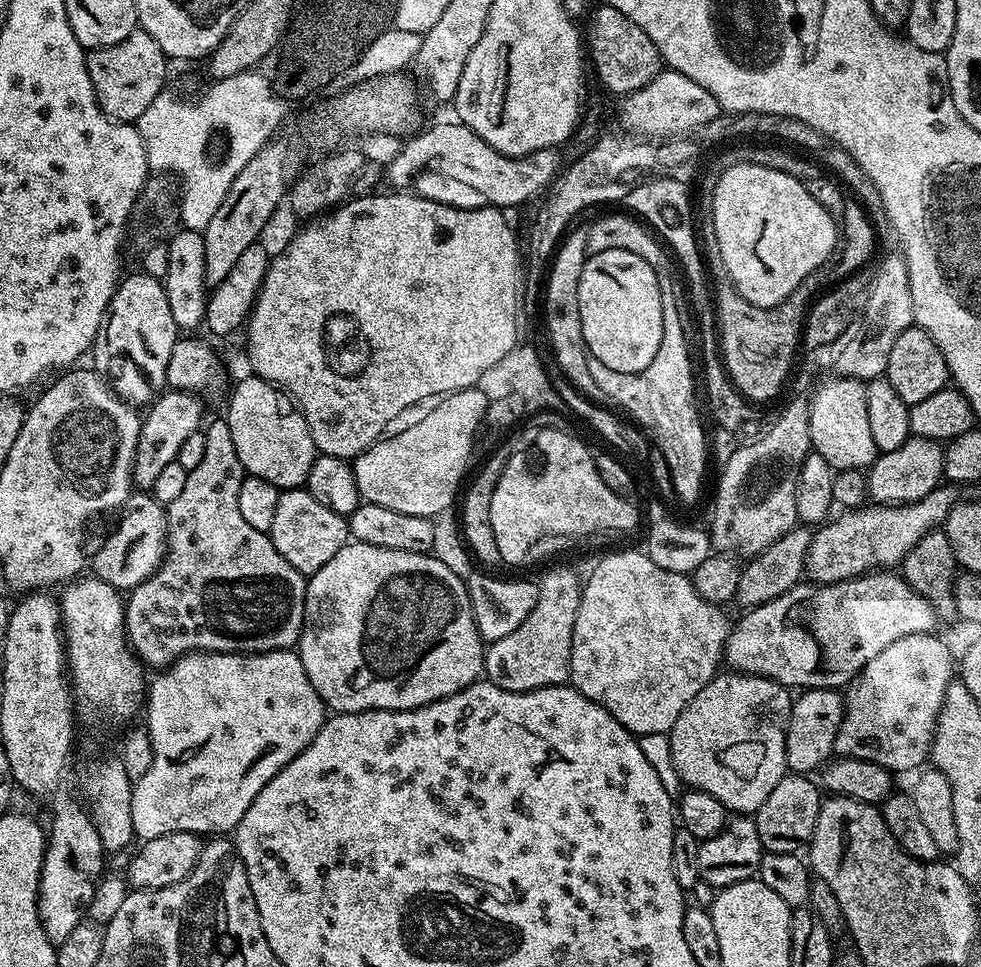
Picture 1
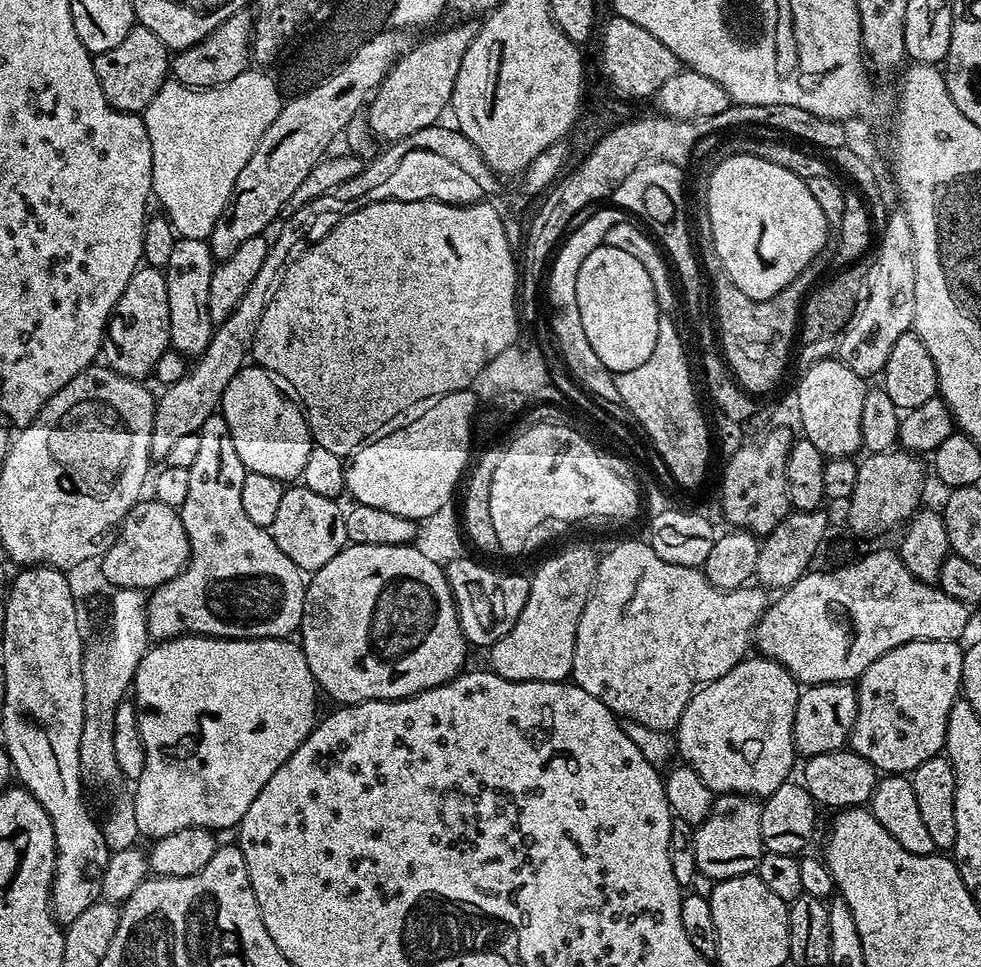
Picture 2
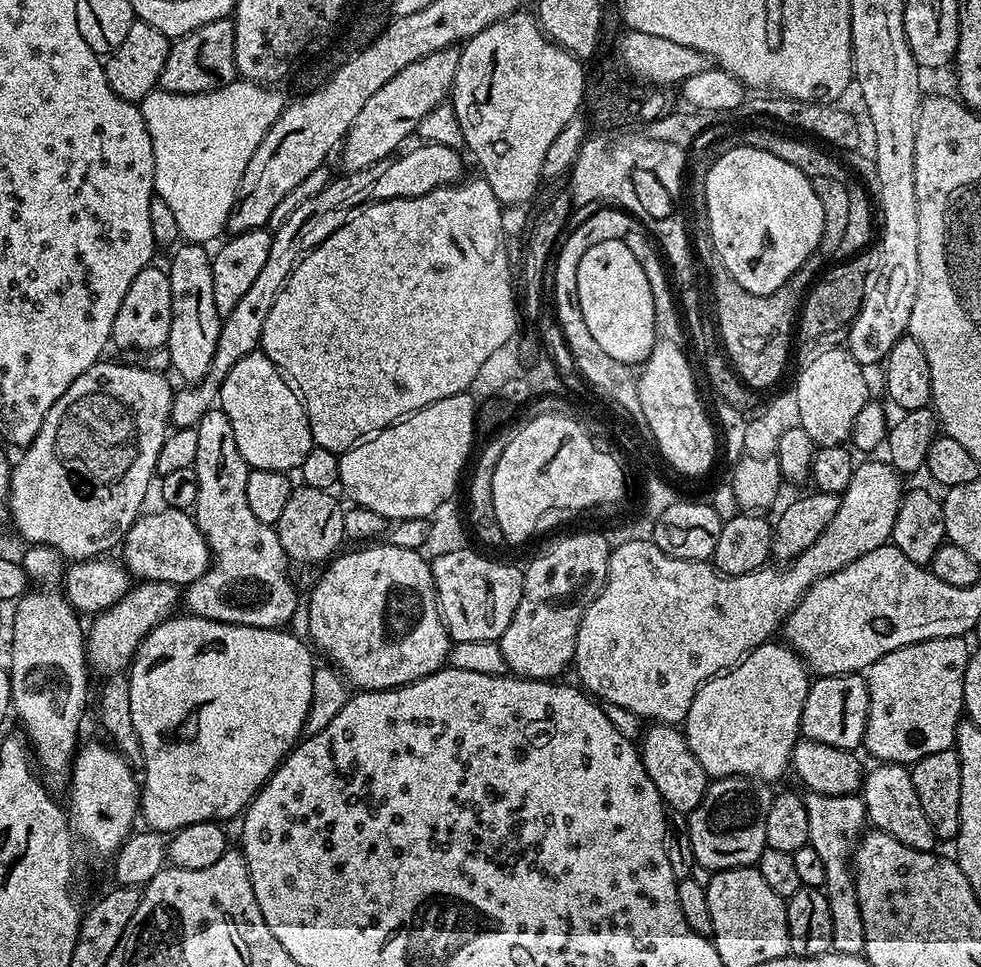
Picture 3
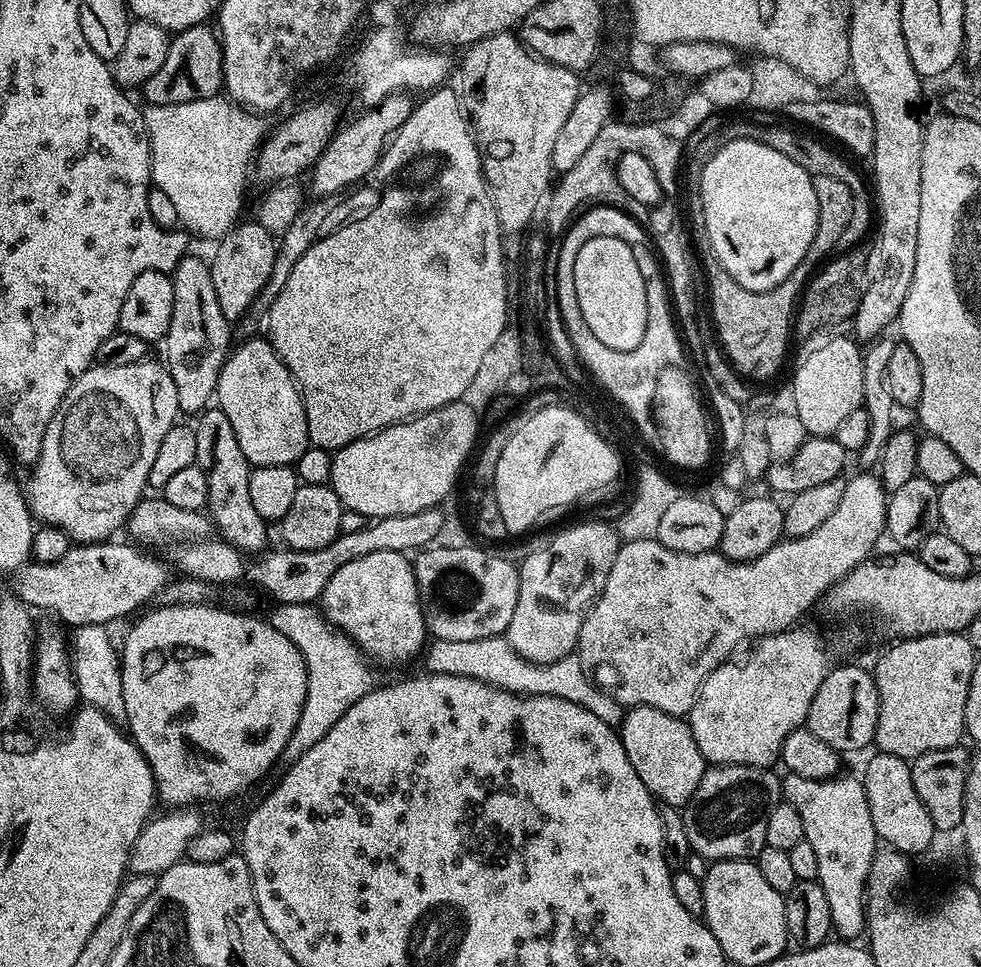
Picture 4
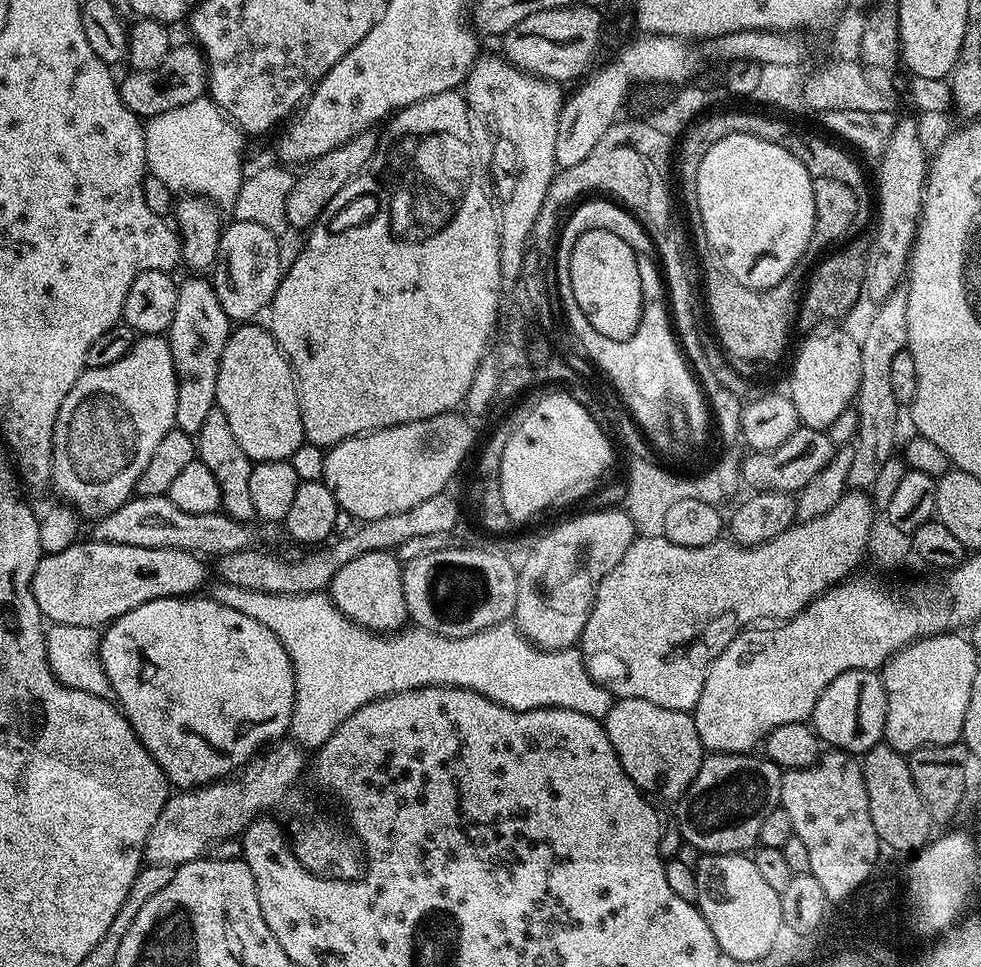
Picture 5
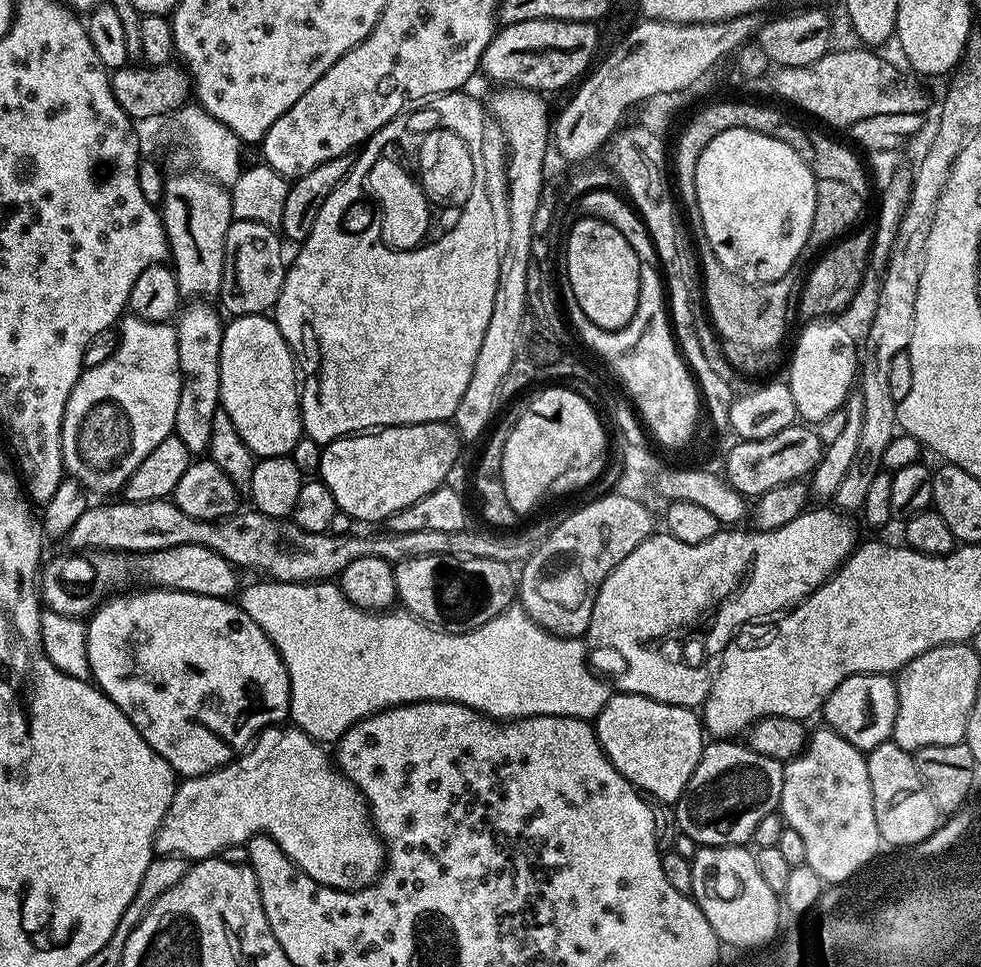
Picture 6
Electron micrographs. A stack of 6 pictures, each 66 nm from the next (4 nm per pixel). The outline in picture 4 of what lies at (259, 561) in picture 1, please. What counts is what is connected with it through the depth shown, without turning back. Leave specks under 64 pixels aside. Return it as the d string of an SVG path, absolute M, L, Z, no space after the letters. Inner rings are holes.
M209 406L199 413L195 421L198 438L198 454L196 463L206 474L208 487L207 511L218 533L219 539L240 549L245 554L256 554L265 547L268 540L269 525L254 510L250 503L250 465L246 454L242 454L242 446L238 446L238 438L234 438L234 426L230 426L230 418L222 414L218 406Z

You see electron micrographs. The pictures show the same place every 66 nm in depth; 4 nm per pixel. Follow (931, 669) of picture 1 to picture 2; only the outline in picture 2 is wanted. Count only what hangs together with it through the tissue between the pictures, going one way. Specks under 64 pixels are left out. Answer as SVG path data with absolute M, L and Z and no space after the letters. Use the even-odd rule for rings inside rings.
M915 640L914 642L906 642L886 654L882 654L882 658L870 662L870 666L860 675L859 681L855 685L856 697L858 698L858 714L856 715L856 721L852 727L850 737L851 751L857 752L862 758L866 758L866 762L870 762L884 774L911 774L915 768L922 766L922 762L926 762L926 758L934 758L941 755L944 752L946 722L950 718L950 710L954 706L954 702L962 692L960 679L962 678L963 661L964 648L955 640Z

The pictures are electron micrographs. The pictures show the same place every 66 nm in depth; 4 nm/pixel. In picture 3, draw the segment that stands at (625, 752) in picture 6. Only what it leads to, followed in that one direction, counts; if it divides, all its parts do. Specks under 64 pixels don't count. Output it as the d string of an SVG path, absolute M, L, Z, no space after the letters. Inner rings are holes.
M653 723L649 728L652 729L649 732L647 729L639 741L638 751L646 774L650 774L650 782L658 786L658 794L671 811L685 814L693 812L698 802L702 802L704 792L710 783L709 776L702 770L698 758L694 758L684 733L679 727Z

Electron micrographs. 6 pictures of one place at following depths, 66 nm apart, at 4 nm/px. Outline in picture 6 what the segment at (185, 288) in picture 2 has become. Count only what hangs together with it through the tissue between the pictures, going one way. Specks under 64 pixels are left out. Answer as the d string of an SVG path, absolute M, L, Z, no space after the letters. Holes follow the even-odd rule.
M211 303L189 304L192 305L188 309L185 307L179 313L174 324L178 338L181 383L174 435L182 438L182 442L186 444L186 450L193 454L204 454L208 450L210 426L213 425L214 414L220 408L220 351L224 324L222 319L220 320L221 313L215 307L212 309L208 305Z

